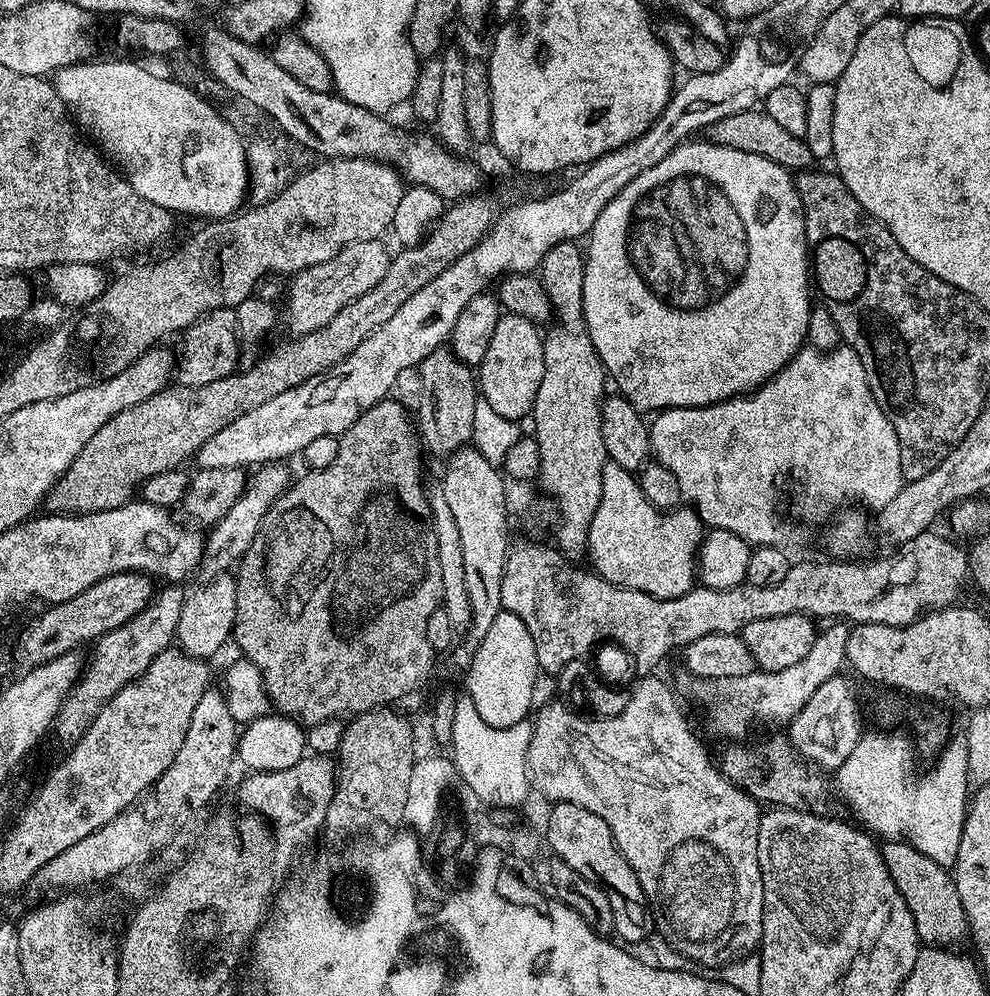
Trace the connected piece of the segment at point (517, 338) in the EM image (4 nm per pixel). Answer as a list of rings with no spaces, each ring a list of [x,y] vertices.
[[[511,314],[501,315],[498,327],[490,338],[486,358],[478,365],[478,392],[483,403],[502,414],[507,420],[523,421],[531,417],[534,398],[538,398],[538,386],[544,373],[544,336],[531,320]]]

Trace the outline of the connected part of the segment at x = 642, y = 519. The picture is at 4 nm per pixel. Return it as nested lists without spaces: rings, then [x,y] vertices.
[[[605,463],[602,498],[588,531],[587,559],[592,559],[591,567],[606,582],[645,592],[659,600],[678,598],[698,580],[698,553],[706,528],[697,512],[691,512],[687,506],[665,512],[655,508],[642,494],[640,481],[633,473],[617,464]]]

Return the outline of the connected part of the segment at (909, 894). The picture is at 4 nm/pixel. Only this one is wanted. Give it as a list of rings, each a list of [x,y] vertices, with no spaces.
[[[899,838],[885,839],[880,844],[880,853],[886,862],[886,870],[890,870],[894,886],[898,886],[898,894],[902,894],[914,918],[921,945],[960,946],[956,944],[969,939],[966,910],[962,906],[962,898],[958,898],[956,881],[949,869],[938,866],[934,858],[926,858],[926,854]]]

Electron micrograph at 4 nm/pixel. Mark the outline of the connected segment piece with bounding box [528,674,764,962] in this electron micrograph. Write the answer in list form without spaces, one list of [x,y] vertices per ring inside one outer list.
[[[656,674],[639,677],[640,685],[637,686],[636,693],[633,691],[629,695],[628,705],[626,710],[622,710],[622,714],[587,720],[586,717],[571,712],[564,704],[546,705],[537,714],[536,720],[531,721],[532,737],[528,747],[528,779],[531,787],[535,791],[537,788],[548,799],[548,802],[582,806],[582,810],[590,810],[590,814],[598,814],[598,818],[602,818],[602,822],[610,826],[610,834],[614,834],[614,842],[622,858],[626,858],[634,874],[638,874],[638,882],[642,882],[642,890],[648,896],[649,905],[658,913],[659,923],[660,920],[664,923],[665,930],[663,931],[670,937],[673,945],[679,948],[689,961],[712,960],[719,952],[726,951],[747,928],[759,929],[764,917],[762,870],[758,862],[758,826],[762,808],[750,793],[743,792],[737,784],[733,784],[724,775],[717,765],[716,768],[712,765],[707,750],[700,745],[699,738],[692,733],[692,728],[688,725],[688,720],[684,717],[684,712],[680,709],[675,694],[668,689],[667,682],[659,680],[658,677],[659,675]]]

